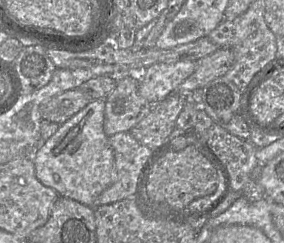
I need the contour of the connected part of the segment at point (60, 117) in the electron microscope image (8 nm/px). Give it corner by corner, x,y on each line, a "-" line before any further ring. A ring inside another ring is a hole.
74,88
44,101
39,107
39,112
42,119
63,124
92,100
88,93

